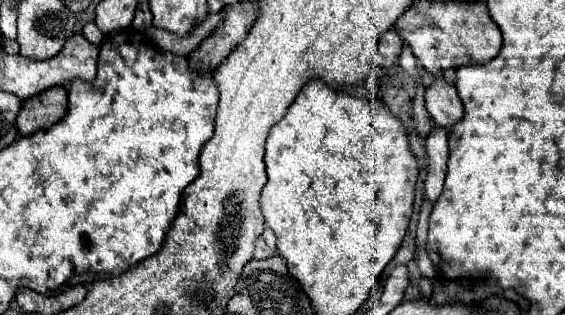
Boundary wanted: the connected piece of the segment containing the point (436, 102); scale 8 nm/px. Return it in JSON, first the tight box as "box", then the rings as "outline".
{"box":[425,80,463,128],"outline":[[[445,80],[433,82],[425,92],[425,108],[429,116],[435,120],[437,126],[453,128],[461,116],[463,116],[463,104],[457,96],[457,90],[453,84],[447,84]]]}

